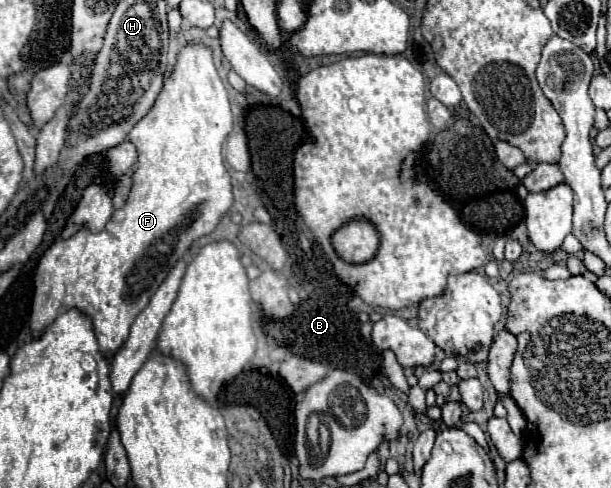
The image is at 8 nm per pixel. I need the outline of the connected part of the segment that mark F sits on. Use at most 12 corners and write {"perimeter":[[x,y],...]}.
{"perimeter":[[185,44],[125,206],[39,258],[35,338],[67,308],[111,356],[233,206],[233,114]]}

